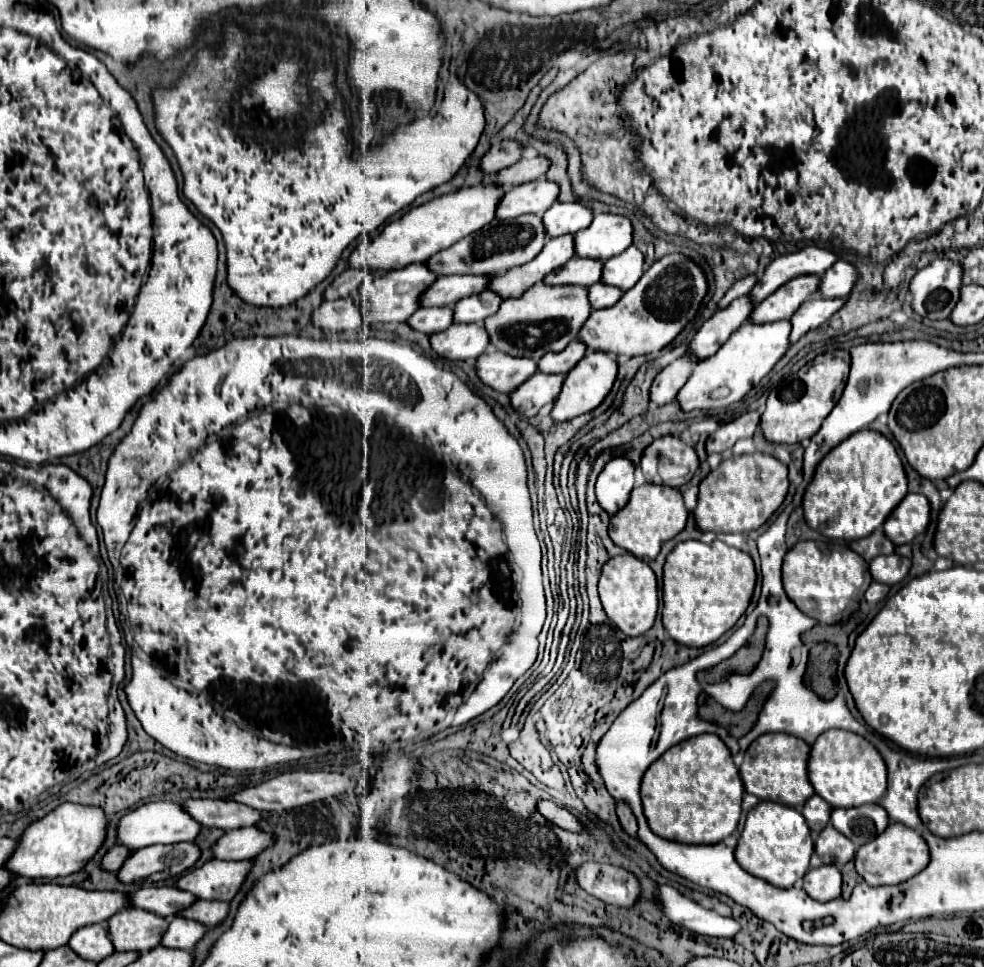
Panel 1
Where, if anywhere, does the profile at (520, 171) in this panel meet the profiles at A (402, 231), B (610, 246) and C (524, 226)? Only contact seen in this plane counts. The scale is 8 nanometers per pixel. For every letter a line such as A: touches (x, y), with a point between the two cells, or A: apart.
A: touches (498, 183)
B: apart
C: apart

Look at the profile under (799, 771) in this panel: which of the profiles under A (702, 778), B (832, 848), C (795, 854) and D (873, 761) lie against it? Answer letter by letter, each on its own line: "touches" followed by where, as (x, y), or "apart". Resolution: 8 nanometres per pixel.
A: touches (741, 779)
B: apart
C: touches (781, 803)
D: touches (807, 771)

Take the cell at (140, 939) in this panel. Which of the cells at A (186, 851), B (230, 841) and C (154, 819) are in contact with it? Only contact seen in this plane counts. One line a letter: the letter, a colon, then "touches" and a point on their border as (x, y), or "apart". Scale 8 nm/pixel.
A: apart
B: apart
C: apart

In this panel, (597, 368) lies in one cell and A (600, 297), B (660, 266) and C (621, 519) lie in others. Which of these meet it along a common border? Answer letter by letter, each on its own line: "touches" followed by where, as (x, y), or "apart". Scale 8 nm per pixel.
A: apart
B: touches (596, 350)
C: apart

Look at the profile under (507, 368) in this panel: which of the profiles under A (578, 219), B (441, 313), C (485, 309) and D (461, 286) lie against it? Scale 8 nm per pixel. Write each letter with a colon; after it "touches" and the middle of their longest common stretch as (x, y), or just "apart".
A: apart
B: apart
C: apart
D: apart

